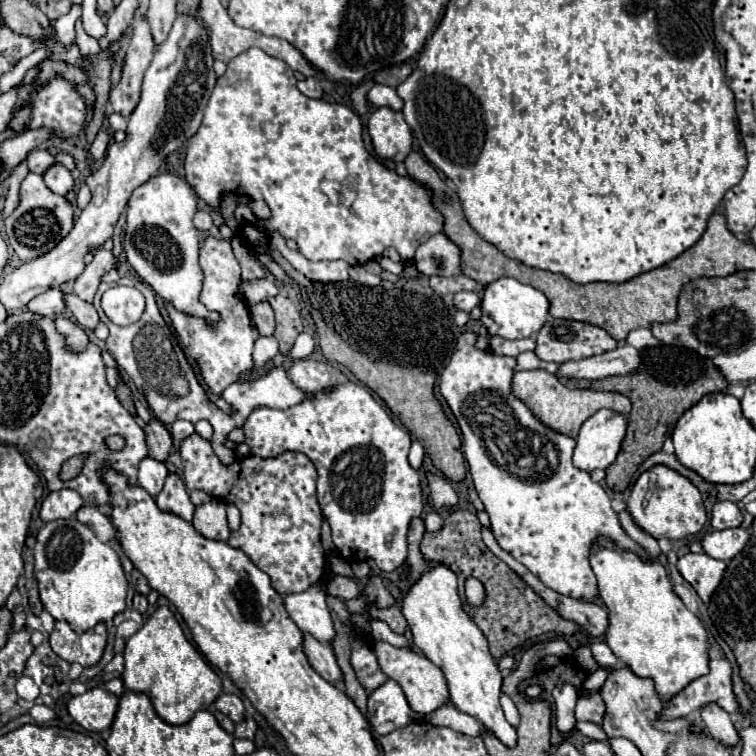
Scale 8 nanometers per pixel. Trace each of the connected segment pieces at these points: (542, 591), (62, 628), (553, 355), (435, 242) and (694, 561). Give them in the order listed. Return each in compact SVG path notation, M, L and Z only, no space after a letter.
M482 528L482 538L484 538L484 544L500 560L504 560L516 574L520 574L520 578L524 578L524 582L528 586L532 586L532 590L536 590L536 594L540 594L540 598L544 598L544 602L548 602L548 606L552 606L562 618L576 622L592 638L600 638L606 632L606 628L608 628L608 610L606 608L602 608L598 604L592 604L592 602L580 602L580 600L562 596L562 594L550 590L548 586L544 586L524 564L514 560L508 552L504 552L498 546L498 542L496 542L494 534L490 532L490 528Z
M56 622L54 632L50 634L52 650L66 662L80 662L82 666L94 666L106 646L106 626L96 624L84 634L74 632L68 622Z
M548 318L548 322L540 328L538 336L536 336L536 350L534 354L540 360L546 362L568 362L568 360L582 360L582 358L590 358L596 354L604 354L610 352L618 346L618 342L600 326L588 324L588 322L578 322L578 320L562 320L562 318Z
M440 232L418 246L412 264L424 276L456 276L460 274L460 248Z
M686 554L680 556L678 560L678 570L684 576L686 582L692 584L692 588L698 592L698 596L702 598L702 602L710 602L716 586L722 582L724 570L726 570L726 562L710 558L708 554Z

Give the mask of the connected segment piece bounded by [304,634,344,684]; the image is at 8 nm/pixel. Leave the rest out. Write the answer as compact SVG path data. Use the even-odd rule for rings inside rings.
M304 634L304 652L306 652L308 662L312 664L312 668L324 680L328 680L330 684L336 684L336 682L344 680L342 670L340 670L340 666L336 662L336 656L334 656L334 650L332 650L330 644L318 642L310 634Z

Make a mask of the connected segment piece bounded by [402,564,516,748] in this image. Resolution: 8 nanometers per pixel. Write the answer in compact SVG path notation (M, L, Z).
M440 564L430 568L422 578L406 592L402 602L402 614L408 620L412 640L418 650L436 664L448 684L450 702L478 722L486 726L504 746L516 746L516 730L506 722L504 712L500 708L500 686L502 672L498 670L490 650L486 636L472 622L472 618L462 610L462 602L456 590L456 574L448 570L448 566Z

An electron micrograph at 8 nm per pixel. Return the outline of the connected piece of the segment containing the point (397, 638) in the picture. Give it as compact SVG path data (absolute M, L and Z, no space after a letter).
M382 620L372 622L372 636L374 636L374 640L384 640L384 642L388 642L392 646L408 646L408 640L404 636L400 636L400 634L392 632L390 626L386 622L382 622Z

